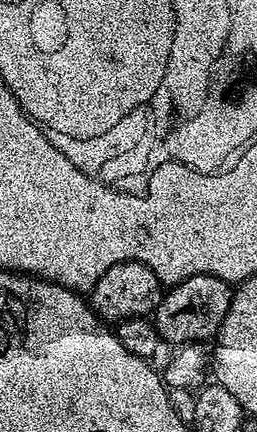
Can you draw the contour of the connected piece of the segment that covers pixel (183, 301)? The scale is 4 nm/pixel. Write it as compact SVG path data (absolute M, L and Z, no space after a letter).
M192 275L173 287L167 288L162 301L152 314L159 338L173 347L191 343L206 343L217 337L224 315L234 298L231 282L212 275Z

